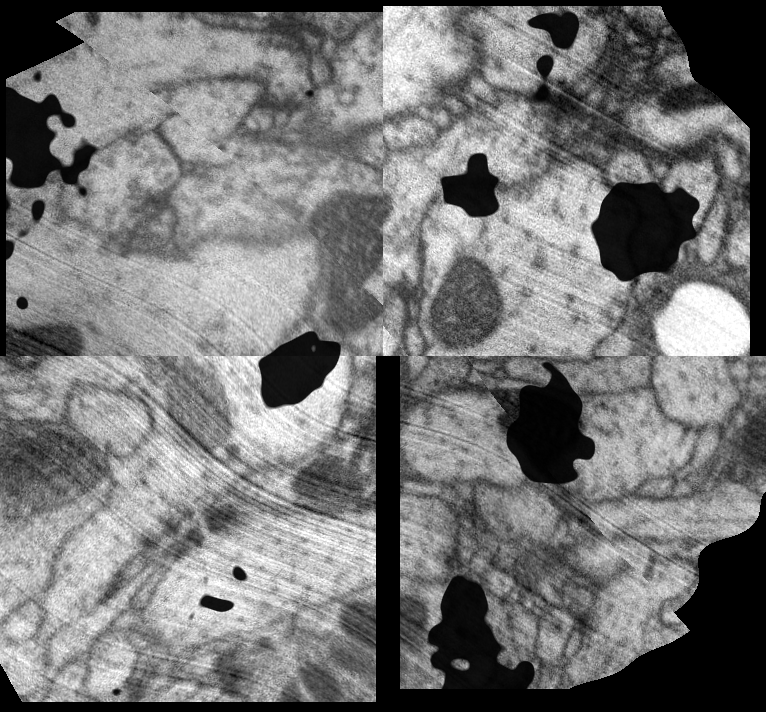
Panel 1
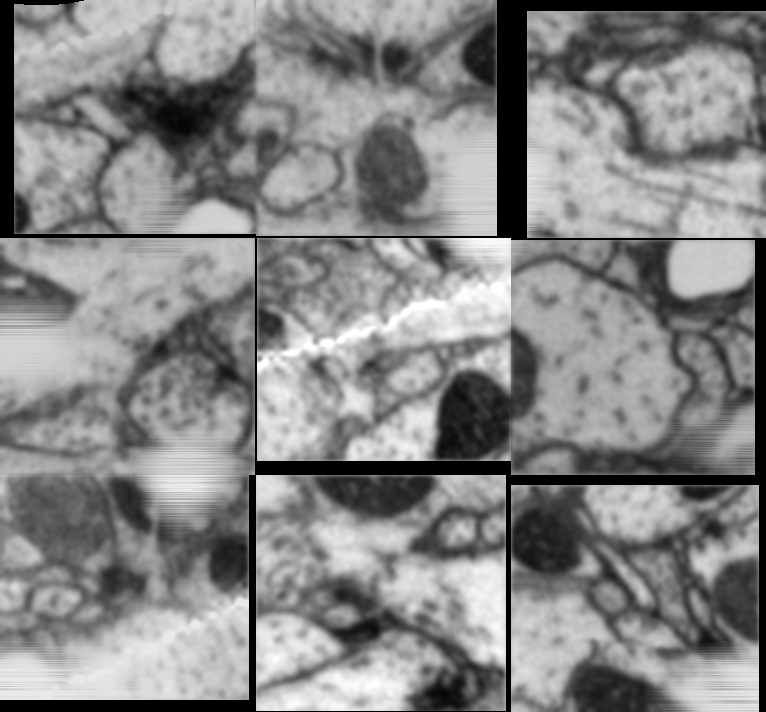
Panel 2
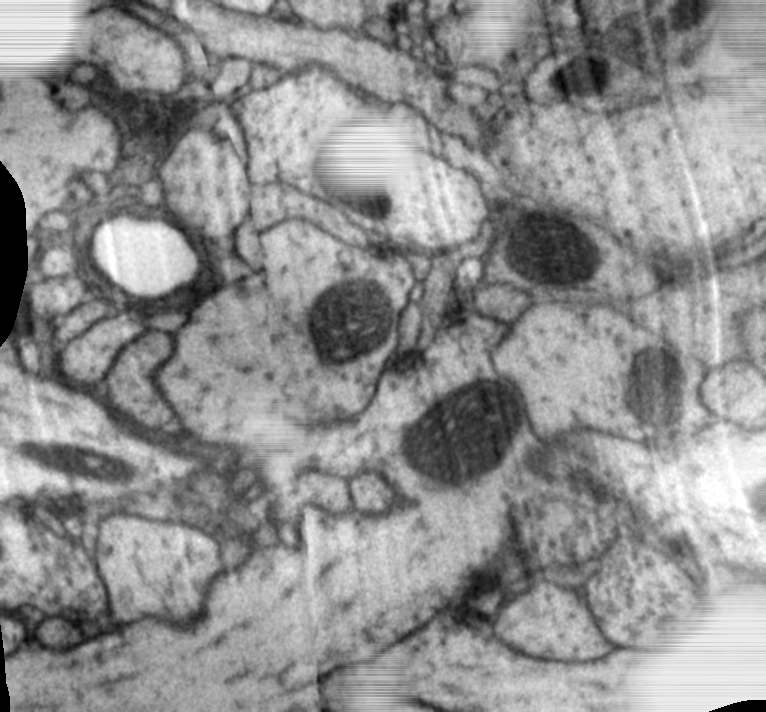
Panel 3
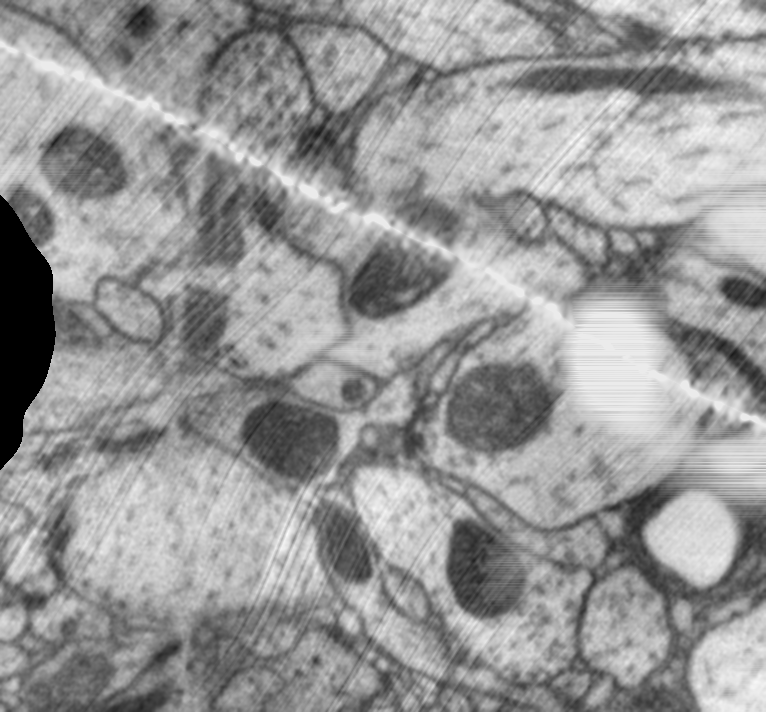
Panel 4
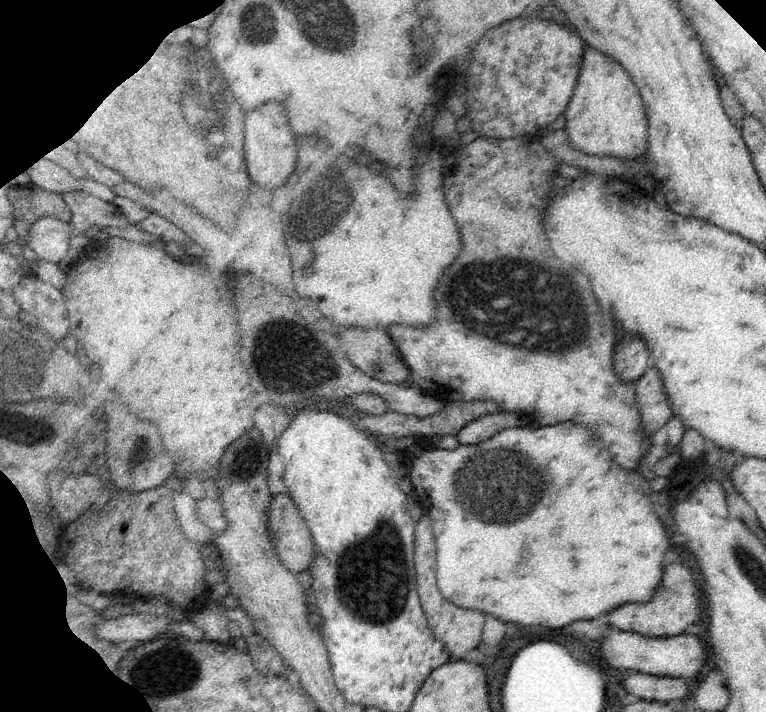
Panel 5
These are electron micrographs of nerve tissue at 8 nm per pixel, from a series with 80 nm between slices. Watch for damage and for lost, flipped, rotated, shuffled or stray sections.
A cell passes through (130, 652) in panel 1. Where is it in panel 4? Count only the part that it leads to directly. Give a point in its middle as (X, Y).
(29, 551)

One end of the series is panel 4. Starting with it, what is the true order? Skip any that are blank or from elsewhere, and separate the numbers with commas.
4, 5, 3, 2, 1

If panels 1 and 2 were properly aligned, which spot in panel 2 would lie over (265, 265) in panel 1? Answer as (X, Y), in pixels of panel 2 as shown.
(265, 504)

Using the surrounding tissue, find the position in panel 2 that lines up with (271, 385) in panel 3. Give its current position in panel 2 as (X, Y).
(577, 387)

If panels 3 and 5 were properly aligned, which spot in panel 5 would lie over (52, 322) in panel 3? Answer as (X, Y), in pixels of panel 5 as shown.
(686, 708)

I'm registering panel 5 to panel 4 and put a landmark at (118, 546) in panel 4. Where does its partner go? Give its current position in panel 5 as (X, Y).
(113, 298)

